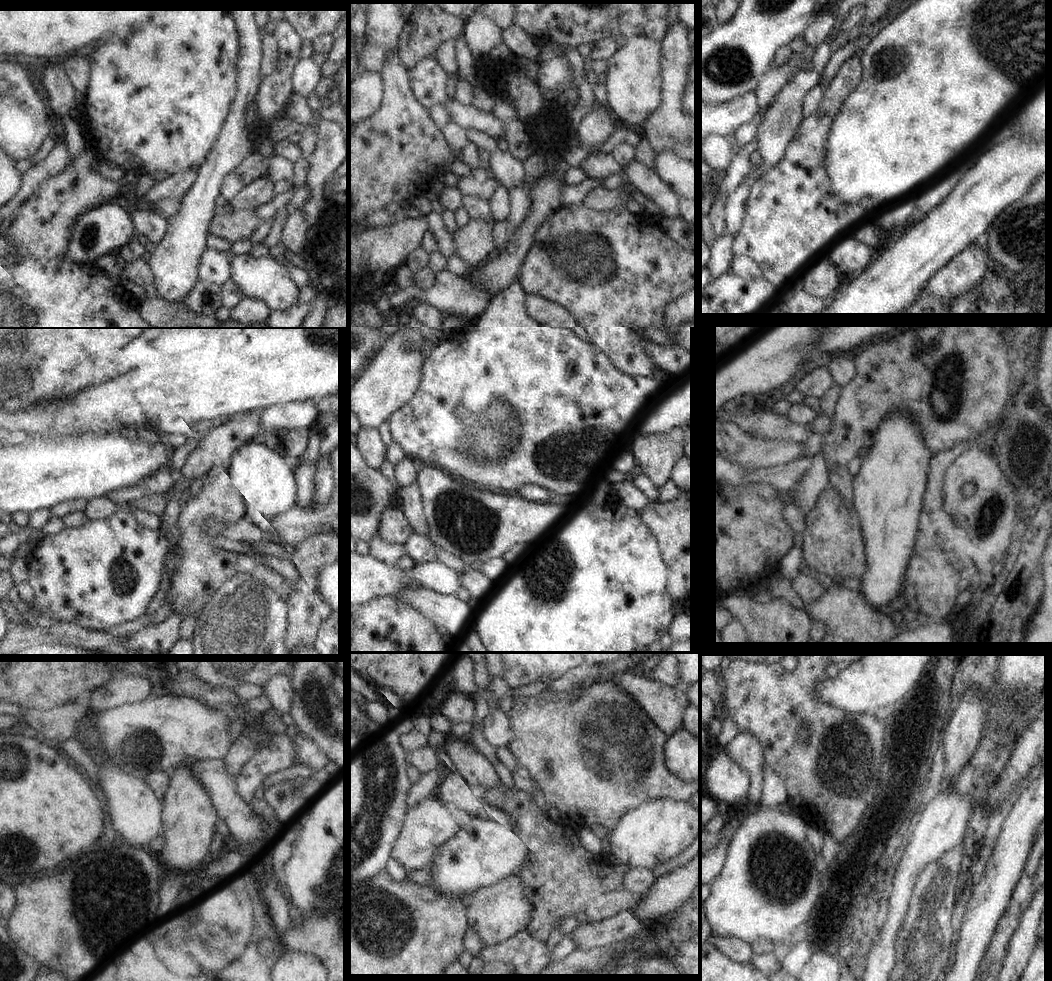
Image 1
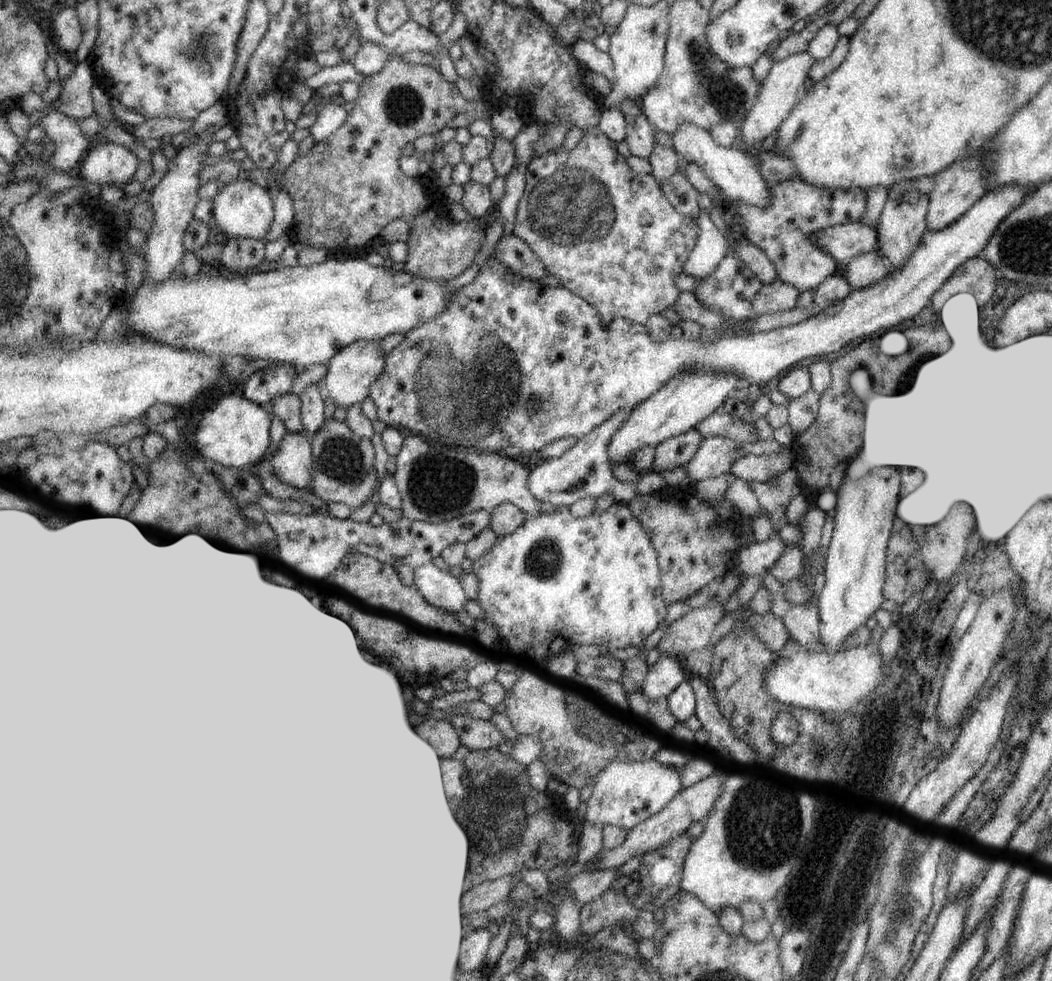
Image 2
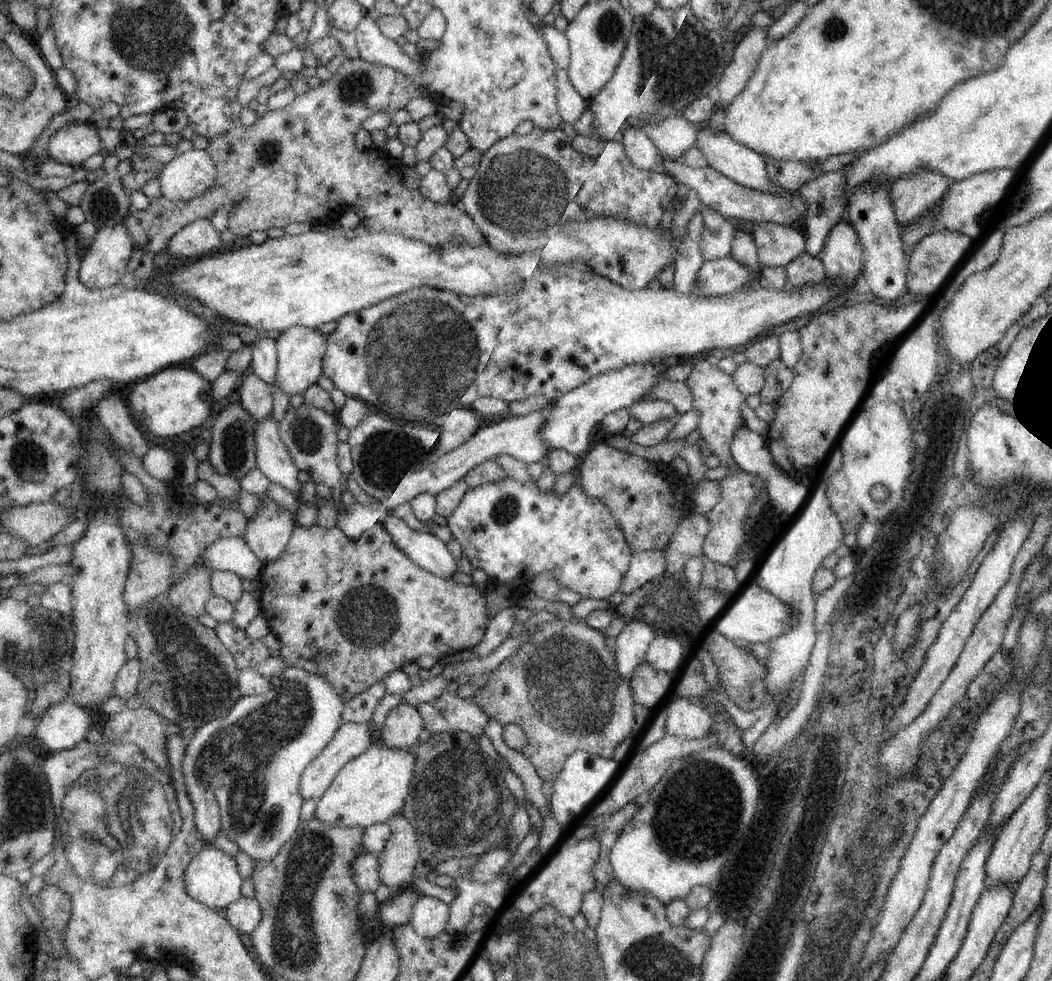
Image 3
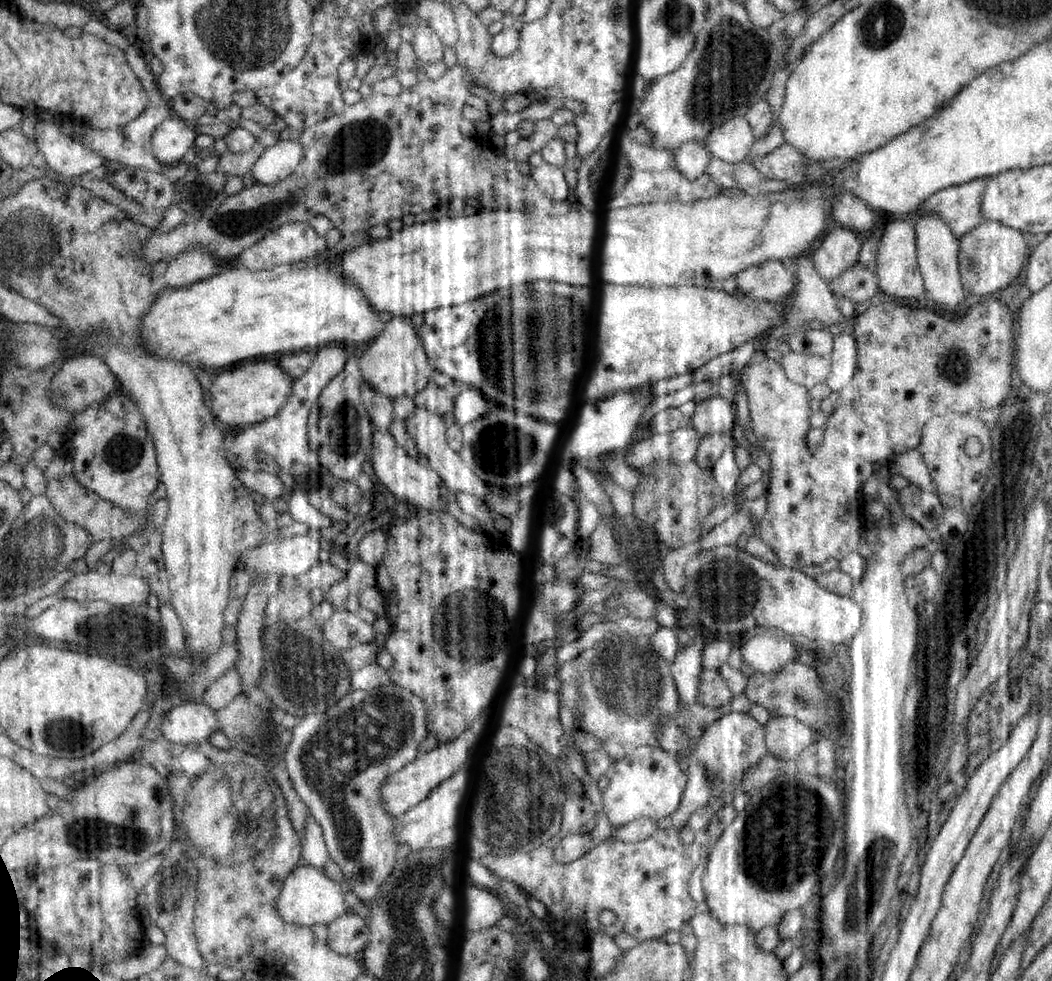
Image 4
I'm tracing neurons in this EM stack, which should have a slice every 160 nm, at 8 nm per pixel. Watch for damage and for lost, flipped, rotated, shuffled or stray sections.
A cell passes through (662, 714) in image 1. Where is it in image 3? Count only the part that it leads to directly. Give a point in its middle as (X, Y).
(650, 688)

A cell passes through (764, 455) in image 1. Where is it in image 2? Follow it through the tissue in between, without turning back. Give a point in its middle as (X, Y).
(716, 454)

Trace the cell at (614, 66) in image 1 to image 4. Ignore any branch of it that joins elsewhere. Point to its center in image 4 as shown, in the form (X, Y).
(664, 32)

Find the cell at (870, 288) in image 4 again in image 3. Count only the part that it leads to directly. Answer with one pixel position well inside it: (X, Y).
(804, 270)

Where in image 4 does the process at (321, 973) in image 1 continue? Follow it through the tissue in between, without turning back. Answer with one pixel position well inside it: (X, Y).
(310, 898)

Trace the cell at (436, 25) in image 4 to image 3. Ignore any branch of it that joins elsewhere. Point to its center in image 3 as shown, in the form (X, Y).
(345, 15)

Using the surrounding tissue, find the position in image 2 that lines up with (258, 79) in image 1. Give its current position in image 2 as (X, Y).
(261, 16)

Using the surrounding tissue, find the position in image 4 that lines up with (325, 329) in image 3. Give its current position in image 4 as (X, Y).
(431, 317)

